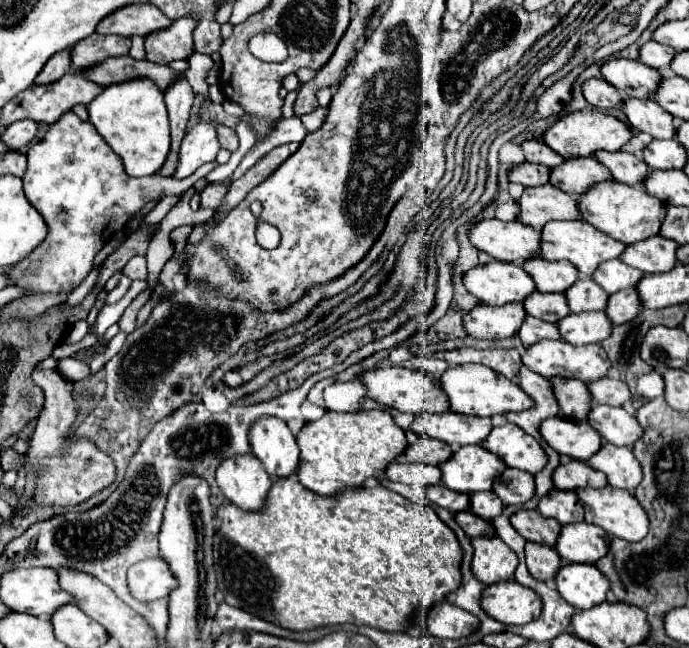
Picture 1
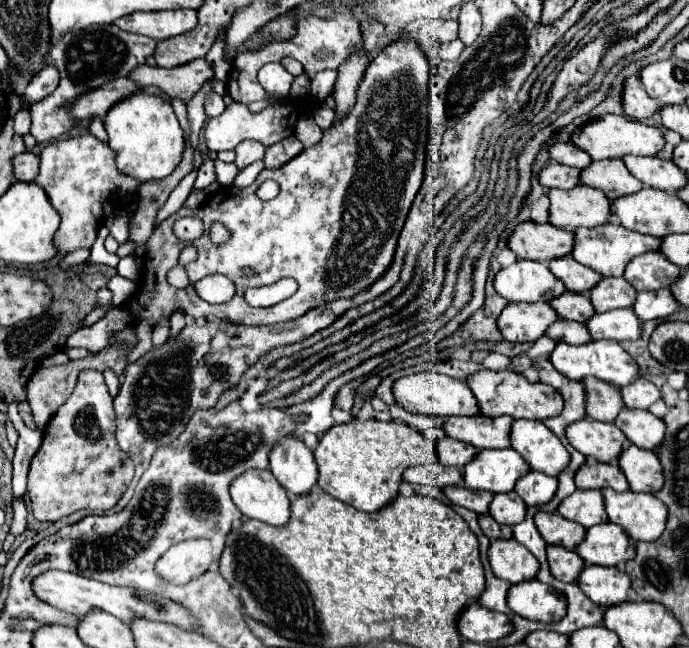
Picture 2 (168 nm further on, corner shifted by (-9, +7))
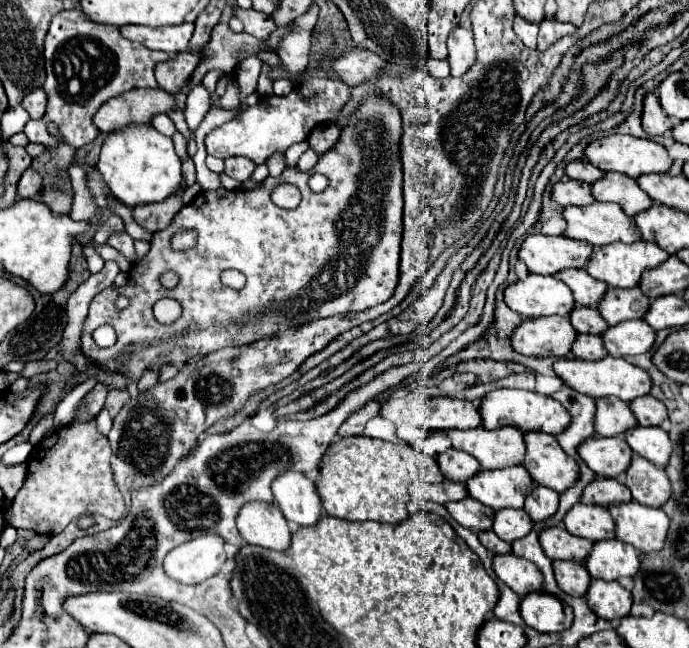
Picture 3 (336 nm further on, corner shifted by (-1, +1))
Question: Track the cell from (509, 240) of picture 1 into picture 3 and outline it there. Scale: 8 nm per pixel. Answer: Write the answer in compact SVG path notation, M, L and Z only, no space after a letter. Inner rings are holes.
M530 235L522 243L518 257L526 263L530 273L556 275L556 271L586 267L588 259L592 257L592 251L594 247L584 241L568 237Z

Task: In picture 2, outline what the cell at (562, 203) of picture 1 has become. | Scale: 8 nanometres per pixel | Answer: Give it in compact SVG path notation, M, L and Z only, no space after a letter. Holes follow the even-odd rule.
M576 185L576 189L548 189L550 217L548 221L562 229L596 227L608 223L610 201L604 193L592 187Z

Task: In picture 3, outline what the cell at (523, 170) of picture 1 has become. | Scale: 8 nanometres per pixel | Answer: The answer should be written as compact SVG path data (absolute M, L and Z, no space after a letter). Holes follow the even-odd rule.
M574 179L558 181L552 189L552 199L556 203L560 203L562 207L570 207L570 205L584 207L584 205L594 203L592 187L588 183L580 183L580 181L574 181Z

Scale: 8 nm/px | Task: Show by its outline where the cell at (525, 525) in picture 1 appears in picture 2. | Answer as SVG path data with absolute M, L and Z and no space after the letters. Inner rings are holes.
M538 511L534 521L546 543L560 545L566 549L576 549L576 545L584 539L584 533L586 533L586 529L580 523L568 521L558 513Z

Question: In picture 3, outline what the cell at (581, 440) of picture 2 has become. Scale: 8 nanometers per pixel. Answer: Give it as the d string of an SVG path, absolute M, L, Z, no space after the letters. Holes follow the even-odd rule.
M592 437L580 447L580 457L598 475L606 479L620 477L628 471L634 451L624 443L624 437Z

